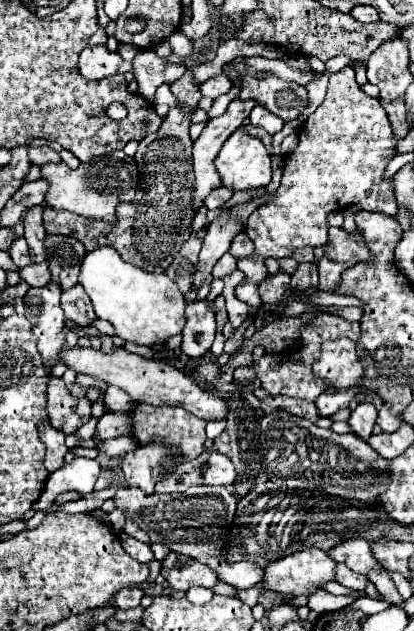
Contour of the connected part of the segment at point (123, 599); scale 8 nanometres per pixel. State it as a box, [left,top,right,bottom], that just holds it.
[113,588,143,608]

